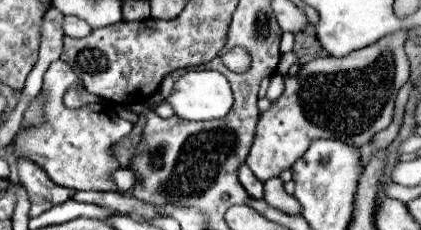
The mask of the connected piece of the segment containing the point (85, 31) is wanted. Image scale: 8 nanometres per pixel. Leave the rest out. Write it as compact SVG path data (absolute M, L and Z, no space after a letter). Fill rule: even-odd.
M67 16L65 18L65 34L71 38L85 38L89 36L89 26L85 20L77 16Z

